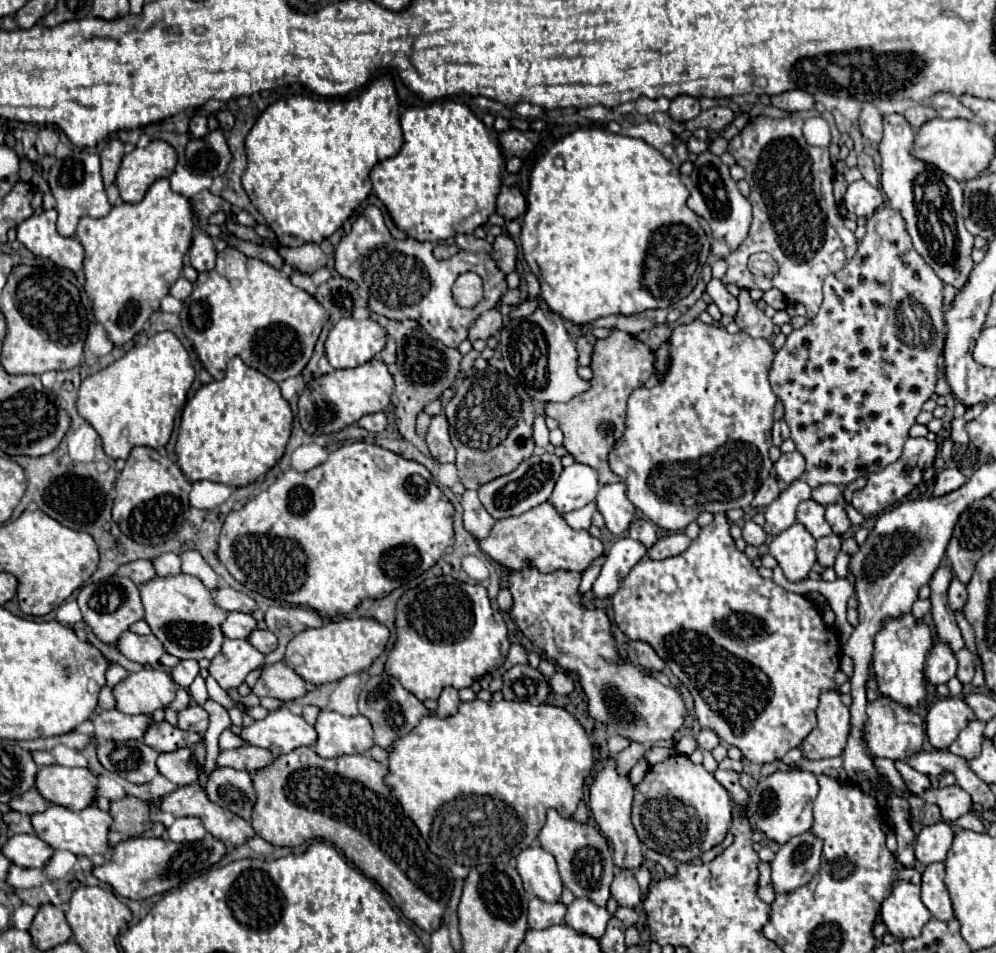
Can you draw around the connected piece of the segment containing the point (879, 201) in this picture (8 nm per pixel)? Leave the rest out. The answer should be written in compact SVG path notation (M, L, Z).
M859 179L847 187L843 205L857 217L871 217L883 205L883 193L879 187L873 187L865 179Z

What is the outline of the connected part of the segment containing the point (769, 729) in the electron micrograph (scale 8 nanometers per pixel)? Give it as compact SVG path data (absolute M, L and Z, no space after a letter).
M715 513L713 521L699 531L697 539L691 541L685 553L671 559L663 559L663 561L651 561L649 557L643 557L631 569L631 573L621 581L617 593L613 595L613 611L615 611L615 623L619 625L619 629L629 639L645 639L657 651L657 655L667 663L667 667L671 667L671 671L681 679L681 683L691 691L695 699L695 715L701 727L713 729L719 735L719 739L737 747L747 761L761 765L761 763L771 763L775 759L781 759L787 751L799 747L803 739L813 731L813 727L817 727L817 717L815 717L817 701L823 693L835 689L835 673L839 671L841 645L835 631L825 627L821 611L815 609L811 601L807 601L799 593L785 591L783 587L775 585L771 579L763 579L757 573L757 569L751 565L745 553L737 551L735 541L731 539L731 533L729 533L729 525L731 523L725 513Z

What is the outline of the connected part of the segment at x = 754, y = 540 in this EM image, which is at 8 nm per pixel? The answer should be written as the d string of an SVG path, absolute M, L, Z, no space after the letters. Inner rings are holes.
M747 521L747 523L743 525L743 539L745 539L745 543L747 543L747 545L759 547L759 545L763 545L763 543L765 543L767 535L765 535L763 527L759 527L759 525L757 525L757 523L753 523L753 521Z

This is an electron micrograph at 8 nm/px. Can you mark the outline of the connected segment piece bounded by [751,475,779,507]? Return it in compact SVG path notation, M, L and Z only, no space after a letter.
M771 475L769 479L765 479L765 483L761 485L761 489L757 491L751 507L767 507L769 503L773 503L779 497L779 487L777 487L777 479Z

